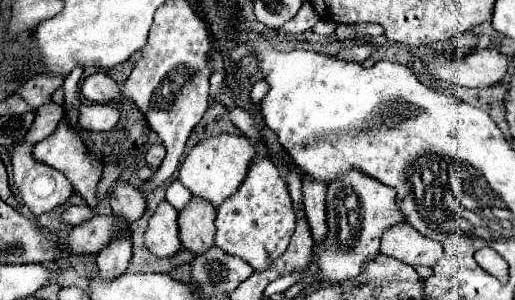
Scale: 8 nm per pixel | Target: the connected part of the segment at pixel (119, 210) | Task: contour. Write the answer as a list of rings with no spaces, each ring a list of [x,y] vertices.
[[[117,184],[109,192],[113,214],[127,218],[129,222],[139,220],[145,214],[145,194],[139,188],[133,188],[131,184]]]

